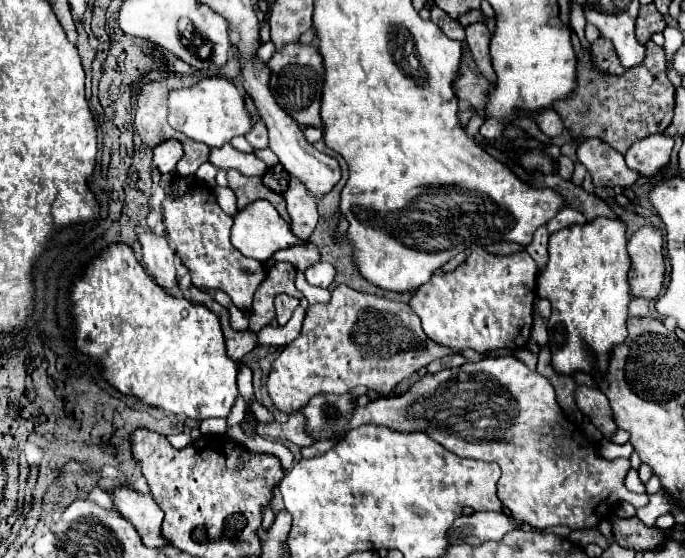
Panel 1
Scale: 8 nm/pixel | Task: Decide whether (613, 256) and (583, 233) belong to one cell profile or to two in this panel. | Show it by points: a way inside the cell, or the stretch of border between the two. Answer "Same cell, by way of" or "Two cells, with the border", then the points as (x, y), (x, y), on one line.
Same cell, by way of (598, 244)

